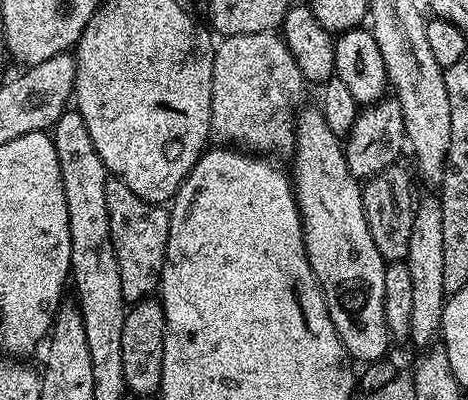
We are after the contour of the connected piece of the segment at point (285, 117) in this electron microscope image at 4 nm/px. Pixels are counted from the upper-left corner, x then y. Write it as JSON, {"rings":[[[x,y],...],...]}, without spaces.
{"rings":[[[269,30],[268,32],[248,32],[247,34],[227,34],[219,41],[214,48],[214,59],[212,60],[212,108],[210,109],[210,133],[213,141],[218,144],[229,144],[234,148],[241,148],[246,152],[253,152],[259,156],[274,156],[270,154],[289,155],[295,149],[294,145],[294,123],[296,121],[296,109],[294,101],[302,94],[304,79],[300,68],[288,44],[282,39],[281,33]]]}

